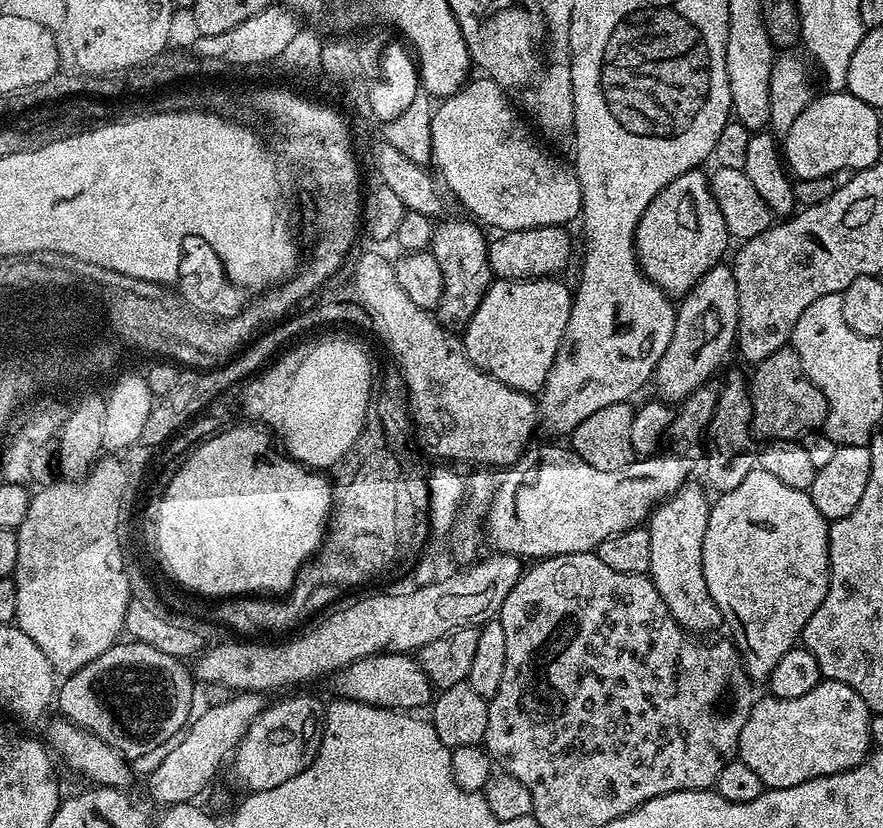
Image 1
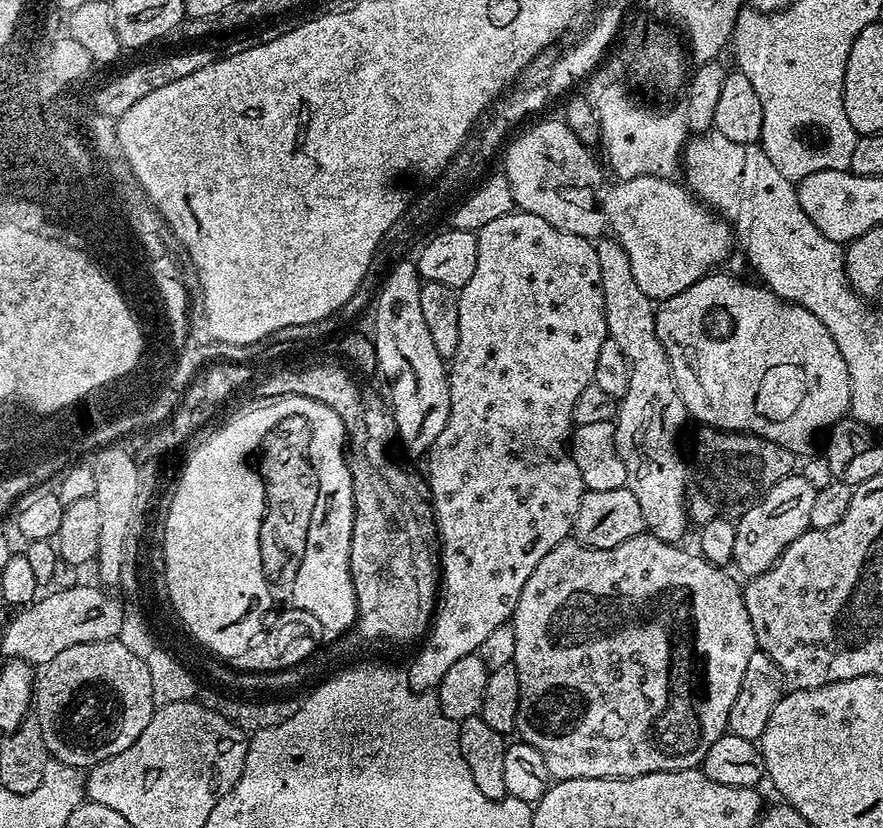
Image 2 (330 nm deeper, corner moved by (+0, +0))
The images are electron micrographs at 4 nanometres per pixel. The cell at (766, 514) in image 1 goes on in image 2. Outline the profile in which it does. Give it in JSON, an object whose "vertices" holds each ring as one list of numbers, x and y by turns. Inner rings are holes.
{"vertices":[[801,474,782,478,770,491,746,509,735,521,734,554,732,564,741,577,762,574,771,564,810,527,810,510,816,489]]}

